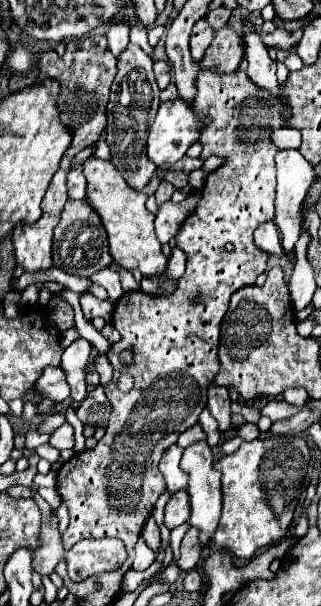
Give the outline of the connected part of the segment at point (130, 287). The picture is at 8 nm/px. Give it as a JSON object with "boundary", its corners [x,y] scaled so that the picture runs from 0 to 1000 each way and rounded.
{"boundary":[[[349,431],[340,439],[352,441],[371,450],[386,482],[405,482],[433,477],[433,470],[405,447],[368,441],[355,431]]]}

